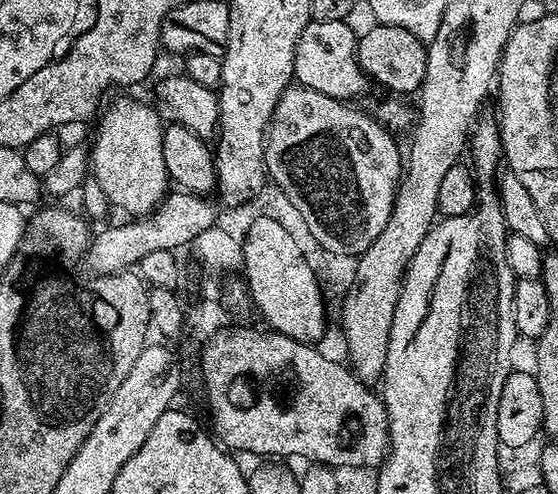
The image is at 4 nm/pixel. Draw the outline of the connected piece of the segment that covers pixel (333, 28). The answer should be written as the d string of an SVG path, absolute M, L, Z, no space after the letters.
M313 19L307 27L303 27L303 35L299 35L299 43L295 47L293 75L296 84L305 85L323 95L338 99L357 97L364 91L367 78L361 70L360 63L357 62L358 34L353 33L349 24L348 20L318 21Z

